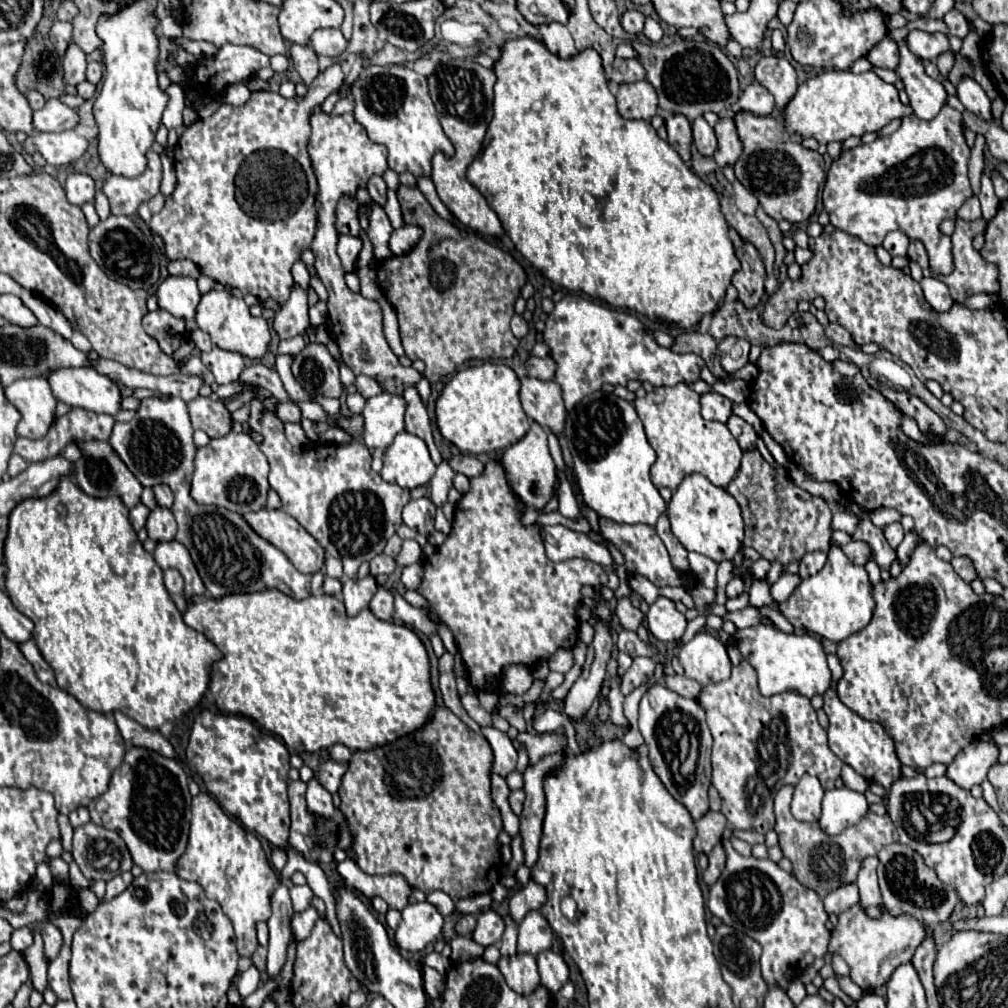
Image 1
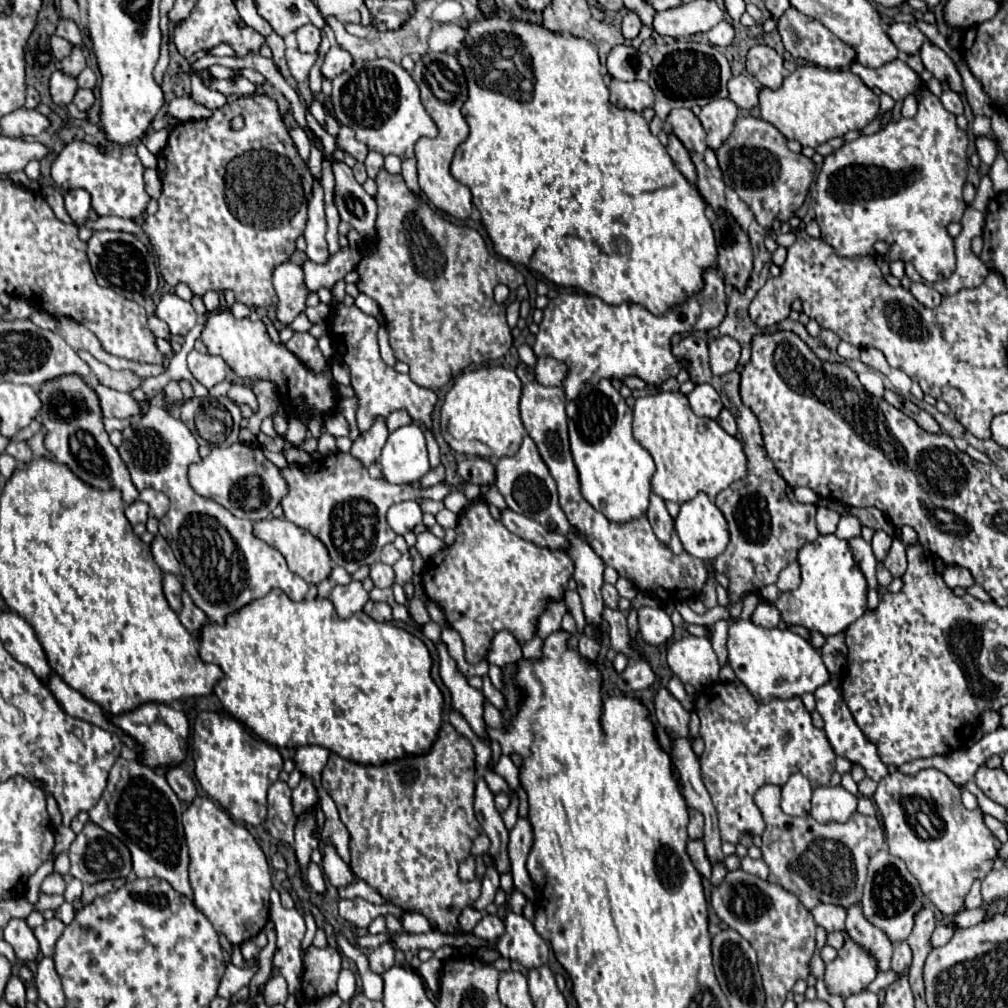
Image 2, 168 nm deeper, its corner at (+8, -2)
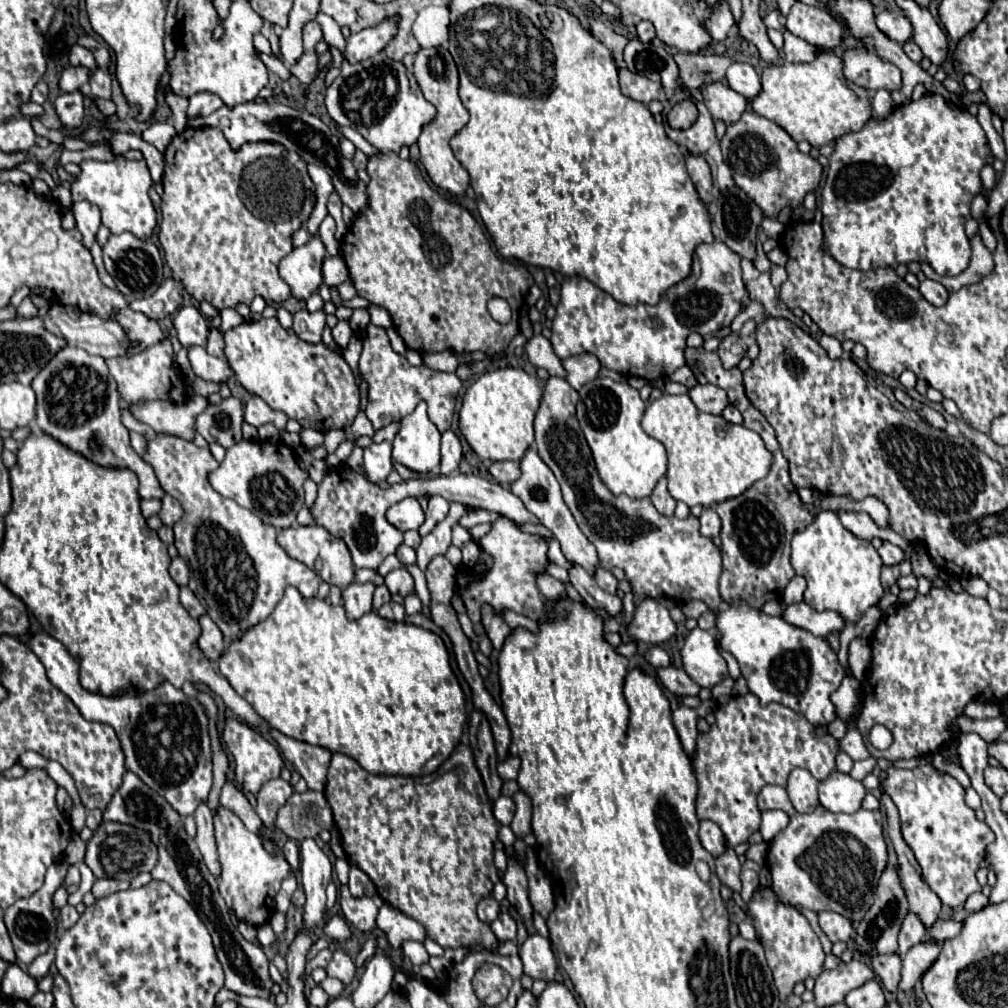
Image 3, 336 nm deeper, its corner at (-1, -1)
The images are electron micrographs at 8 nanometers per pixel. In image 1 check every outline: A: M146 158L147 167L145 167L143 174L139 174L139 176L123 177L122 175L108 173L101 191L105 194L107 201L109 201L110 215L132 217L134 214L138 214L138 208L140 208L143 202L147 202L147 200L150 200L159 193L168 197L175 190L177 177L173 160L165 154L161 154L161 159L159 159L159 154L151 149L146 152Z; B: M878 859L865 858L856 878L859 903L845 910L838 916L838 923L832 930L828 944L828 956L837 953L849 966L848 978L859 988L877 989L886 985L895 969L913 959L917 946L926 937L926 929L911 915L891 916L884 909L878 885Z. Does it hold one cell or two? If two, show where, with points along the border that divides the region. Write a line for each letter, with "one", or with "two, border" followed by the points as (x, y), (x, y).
A: two, border (160, 159), (161, 176), (160, 192)
B: two, border (859, 903), (871, 918), (877, 918), (884, 909)

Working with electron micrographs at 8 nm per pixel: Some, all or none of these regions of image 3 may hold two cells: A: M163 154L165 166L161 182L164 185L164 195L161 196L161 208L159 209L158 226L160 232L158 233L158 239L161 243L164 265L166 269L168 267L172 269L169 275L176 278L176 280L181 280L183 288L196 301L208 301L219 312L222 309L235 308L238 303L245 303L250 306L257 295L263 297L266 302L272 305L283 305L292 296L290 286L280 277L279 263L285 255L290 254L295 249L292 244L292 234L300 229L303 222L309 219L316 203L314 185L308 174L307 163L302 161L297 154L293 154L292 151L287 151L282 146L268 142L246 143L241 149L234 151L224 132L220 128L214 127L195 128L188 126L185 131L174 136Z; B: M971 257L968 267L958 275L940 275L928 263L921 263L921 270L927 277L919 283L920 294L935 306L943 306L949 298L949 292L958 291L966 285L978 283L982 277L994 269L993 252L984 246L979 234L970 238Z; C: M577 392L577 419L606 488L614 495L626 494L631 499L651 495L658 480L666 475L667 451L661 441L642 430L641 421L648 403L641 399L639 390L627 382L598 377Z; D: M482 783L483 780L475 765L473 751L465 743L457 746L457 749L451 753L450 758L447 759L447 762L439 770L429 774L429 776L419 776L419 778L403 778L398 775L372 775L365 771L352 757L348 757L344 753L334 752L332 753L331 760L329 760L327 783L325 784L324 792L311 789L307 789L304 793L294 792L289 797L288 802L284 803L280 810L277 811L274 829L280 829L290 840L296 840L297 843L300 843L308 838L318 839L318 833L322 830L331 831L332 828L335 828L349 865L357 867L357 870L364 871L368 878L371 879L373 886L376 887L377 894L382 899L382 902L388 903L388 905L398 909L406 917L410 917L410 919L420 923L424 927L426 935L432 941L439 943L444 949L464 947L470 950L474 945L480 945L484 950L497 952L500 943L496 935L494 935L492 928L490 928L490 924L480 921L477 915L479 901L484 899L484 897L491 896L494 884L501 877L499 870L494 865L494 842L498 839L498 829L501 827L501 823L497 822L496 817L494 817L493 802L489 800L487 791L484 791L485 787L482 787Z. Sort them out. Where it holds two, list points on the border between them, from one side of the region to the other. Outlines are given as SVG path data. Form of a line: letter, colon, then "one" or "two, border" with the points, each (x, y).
A: one
B: two, border (926, 278), (937, 280), (948, 292)
C: one
D: two, border (324, 792), (323, 795), (331, 809), (334, 827)

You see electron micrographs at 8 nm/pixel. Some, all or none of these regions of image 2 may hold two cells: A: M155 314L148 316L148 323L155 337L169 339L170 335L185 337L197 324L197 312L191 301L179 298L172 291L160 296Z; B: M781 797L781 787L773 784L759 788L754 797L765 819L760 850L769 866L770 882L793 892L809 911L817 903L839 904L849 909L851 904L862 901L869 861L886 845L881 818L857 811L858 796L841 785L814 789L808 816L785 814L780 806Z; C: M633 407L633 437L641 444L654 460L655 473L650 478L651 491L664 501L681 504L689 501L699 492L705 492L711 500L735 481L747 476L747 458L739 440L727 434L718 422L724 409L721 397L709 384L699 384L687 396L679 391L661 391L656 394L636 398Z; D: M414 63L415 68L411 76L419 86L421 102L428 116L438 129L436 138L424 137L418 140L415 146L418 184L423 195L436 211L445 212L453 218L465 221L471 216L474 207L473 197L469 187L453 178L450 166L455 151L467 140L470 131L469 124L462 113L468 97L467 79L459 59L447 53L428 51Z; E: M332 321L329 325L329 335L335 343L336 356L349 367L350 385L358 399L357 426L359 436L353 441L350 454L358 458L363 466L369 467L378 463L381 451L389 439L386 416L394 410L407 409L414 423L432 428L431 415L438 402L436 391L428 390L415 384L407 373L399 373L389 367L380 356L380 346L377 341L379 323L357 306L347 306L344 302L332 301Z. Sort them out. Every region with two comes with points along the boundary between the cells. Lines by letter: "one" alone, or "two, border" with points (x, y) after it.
A: two, border (155, 313), (166, 324), (170, 334)
B: two, border (856, 811), (842, 823), (820, 823), (810, 814)
C: two, border (687, 396), (690, 409), (696, 415), (716, 420)
D: one
E: two, border (385, 417), (383, 415), (376, 415), (369, 427), (360, 432)

